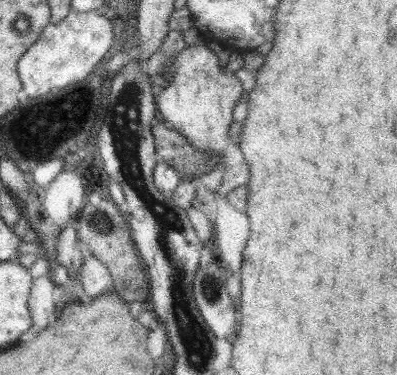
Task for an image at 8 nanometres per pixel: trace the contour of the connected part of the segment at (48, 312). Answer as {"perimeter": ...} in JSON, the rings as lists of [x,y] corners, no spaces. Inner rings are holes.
{"perimeter":[[[41,276],[32,282],[28,307],[33,320],[33,328],[37,331],[46,329],[57,317],[58,310],[55,308],[55,284],[49,276]]]}

